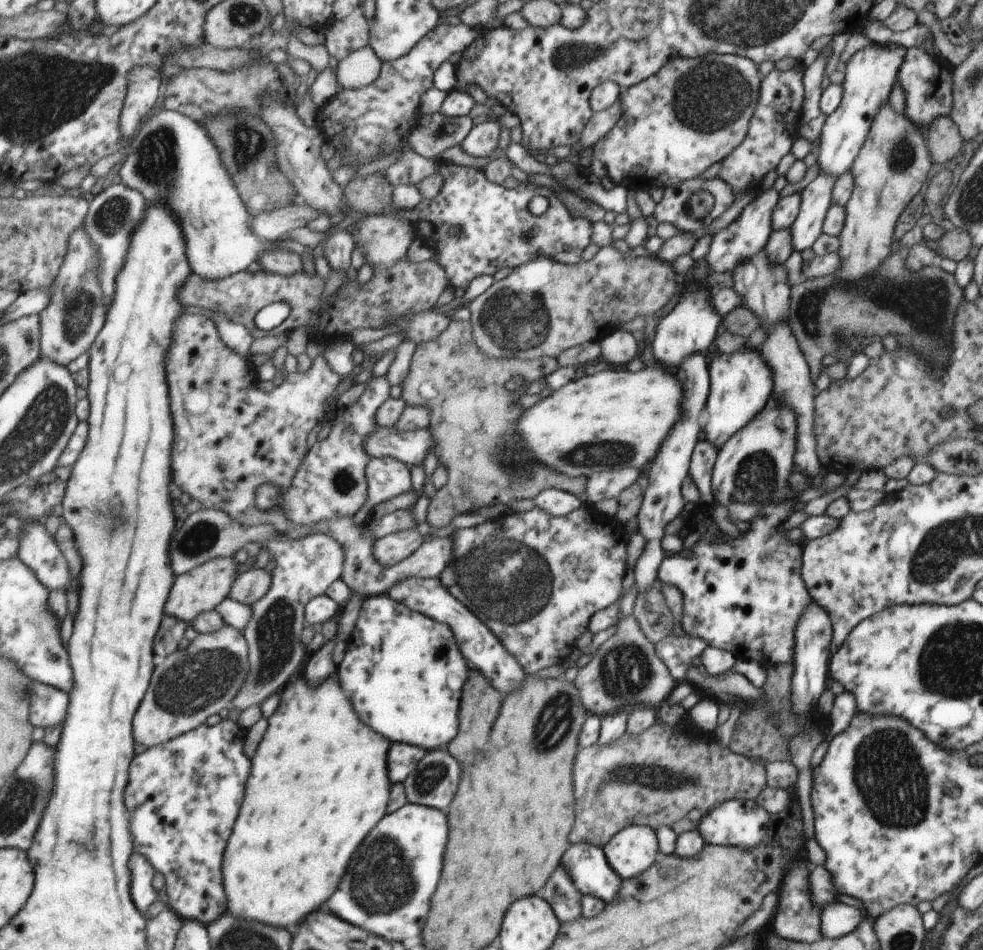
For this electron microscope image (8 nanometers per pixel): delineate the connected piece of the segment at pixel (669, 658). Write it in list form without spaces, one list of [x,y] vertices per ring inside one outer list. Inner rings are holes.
[[[668,635],[656,644],[657,655],[661,657],[673,673],[674,680],[686,681],[688,666],[708,648],[708,642],[702,638],[688,635]]]

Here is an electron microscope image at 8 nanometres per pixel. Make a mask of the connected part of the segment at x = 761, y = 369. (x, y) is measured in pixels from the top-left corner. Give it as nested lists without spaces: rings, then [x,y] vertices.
[[[738,352],[738,354],[720,354],[714,357],[710,366],[710,394],[708,402],[705,402],[708,420],[702,428],[704,441],[714,444],[716,448],[724,446],[728,440],[746,424],[752,422],[754,416],[758,416],[772,390],[772,372],[764,364],[764,360],[758,356],[758,352]]]

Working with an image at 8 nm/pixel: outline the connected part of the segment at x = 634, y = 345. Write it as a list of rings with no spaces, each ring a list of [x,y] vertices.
[[[614,330],[600,341],[601,356],[614,366],[624,366],[639,356],[638,342],[629,331]]]

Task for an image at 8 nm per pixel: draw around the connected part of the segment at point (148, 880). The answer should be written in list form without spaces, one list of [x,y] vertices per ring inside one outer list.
[[[136,853],[132,859],[133,898],[138,909],[147,916],[150,906],[158,901],[158,890],[154,887],[157,870],[152,861],[142,854]]]

